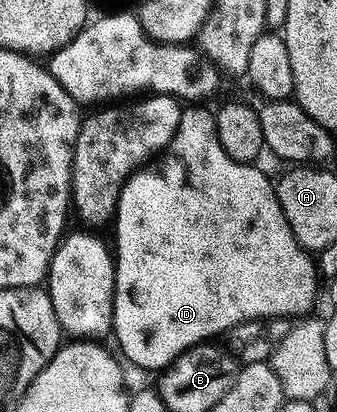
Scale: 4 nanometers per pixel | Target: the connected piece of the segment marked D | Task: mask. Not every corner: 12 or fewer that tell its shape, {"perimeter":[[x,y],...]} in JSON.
{"perimeter":[[204,106],[116,203],[114,337],[163,370],[311,313],[314,260]]}

